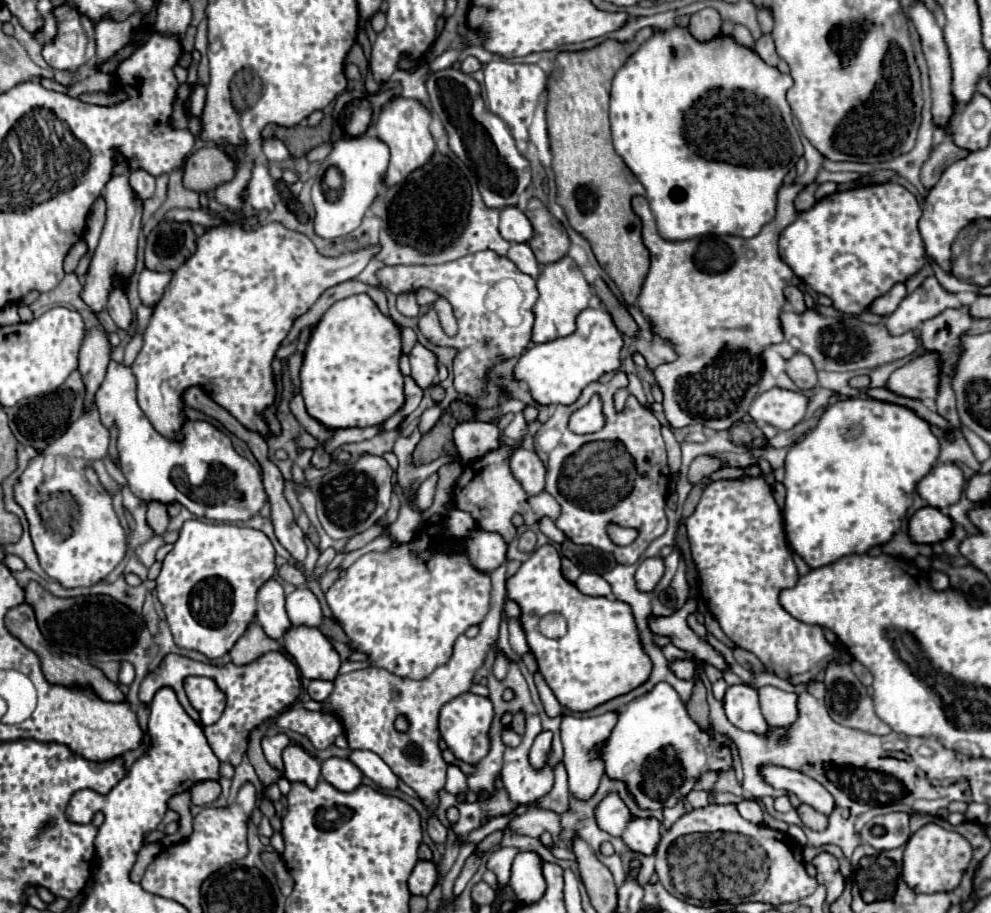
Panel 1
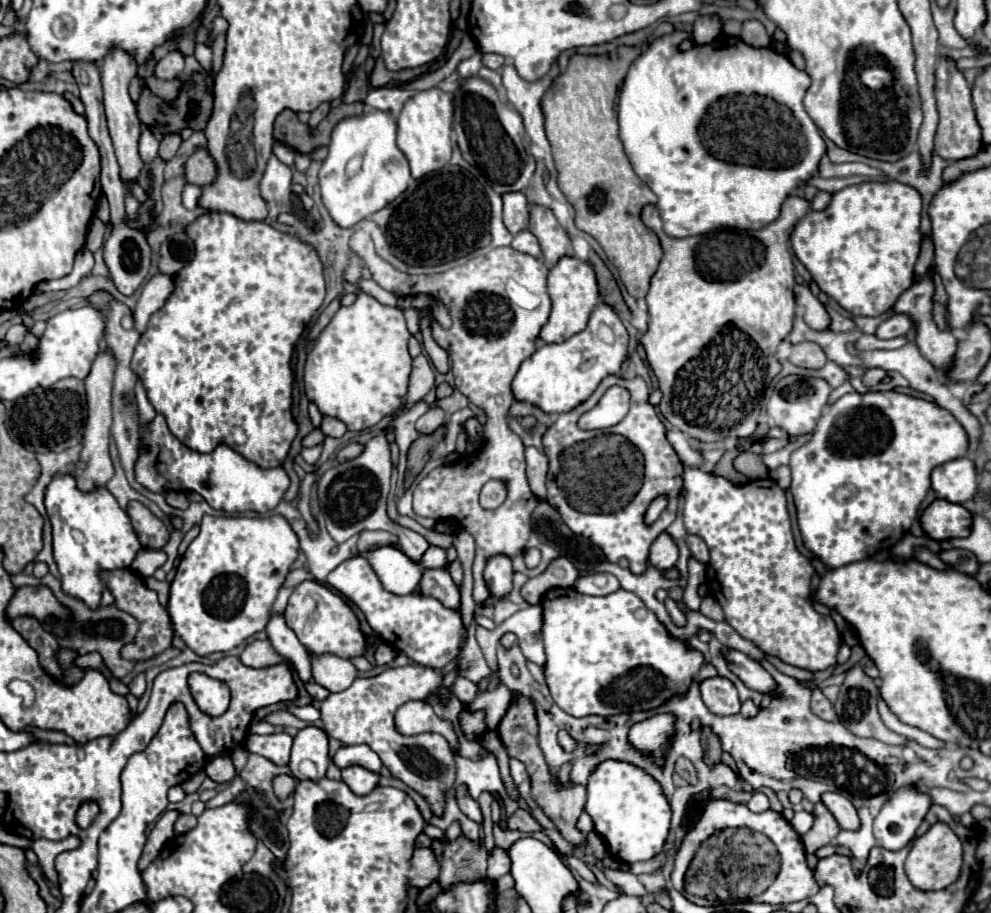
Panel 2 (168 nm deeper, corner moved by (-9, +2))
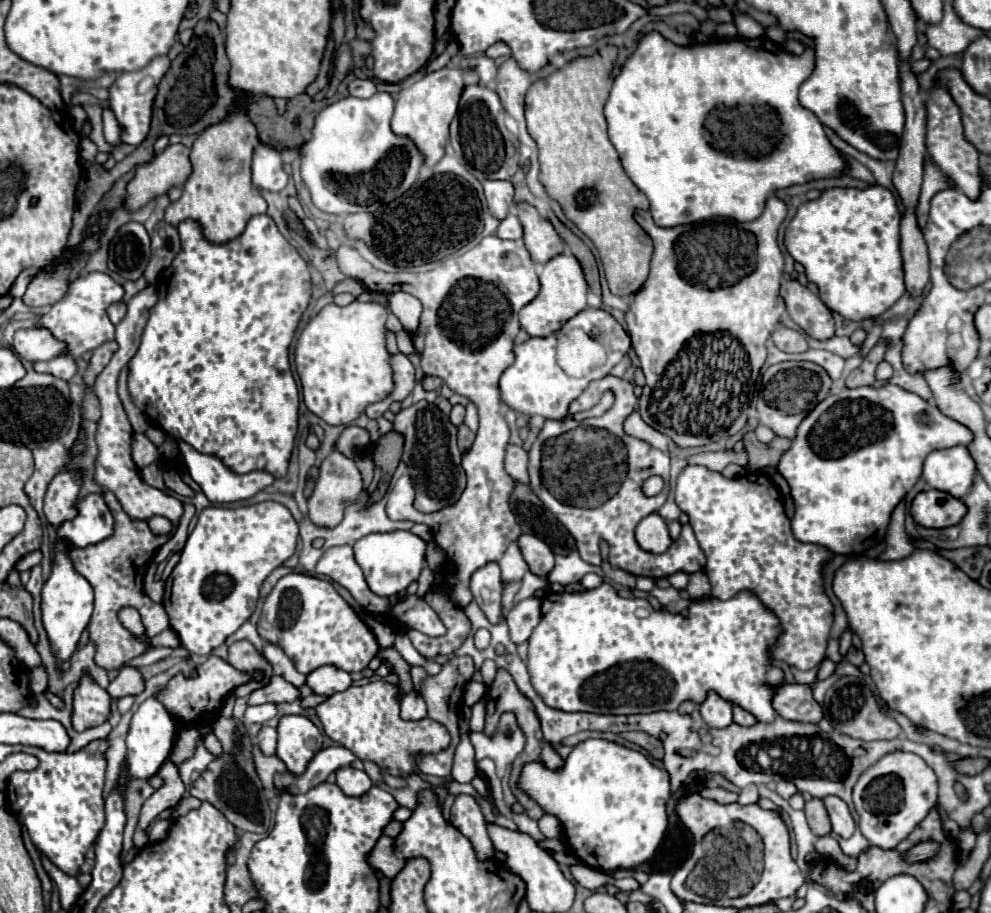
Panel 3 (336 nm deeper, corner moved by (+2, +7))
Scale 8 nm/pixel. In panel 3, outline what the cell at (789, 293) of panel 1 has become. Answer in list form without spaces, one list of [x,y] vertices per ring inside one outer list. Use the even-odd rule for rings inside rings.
[[[788,279],[780,287],[780,295],[788,307],[792,321],[800,325],[806,335],[820,341],[834,337],[832,311],[808,287],[800,285],[794,279]]]

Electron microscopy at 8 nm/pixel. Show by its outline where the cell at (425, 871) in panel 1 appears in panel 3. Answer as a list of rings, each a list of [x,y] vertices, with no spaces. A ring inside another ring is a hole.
[[[382,835],[376,841],[376,845],[372,847],[372,853],[368,853],[368,863],[372,865],[372,869],[378,869],[388,879],[394,879],[398,875],[398,871],[406,865],[406,859],[402,859],[398,853],[394,853],[392,837]]]

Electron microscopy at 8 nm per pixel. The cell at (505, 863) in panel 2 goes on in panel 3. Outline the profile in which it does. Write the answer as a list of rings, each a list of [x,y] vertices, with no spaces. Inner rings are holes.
[[[458,795],[450,809],[450,823],[474,845],[478,859],[494,857],[494,845],[486,833],[486,819],[472,795]]]

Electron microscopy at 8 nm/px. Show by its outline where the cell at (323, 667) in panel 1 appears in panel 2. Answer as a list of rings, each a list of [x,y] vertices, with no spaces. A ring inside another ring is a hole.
[[[311,654],[313,680],[329,692],[341,692],[357,678],[357,670],[347,658],[335,654]]]

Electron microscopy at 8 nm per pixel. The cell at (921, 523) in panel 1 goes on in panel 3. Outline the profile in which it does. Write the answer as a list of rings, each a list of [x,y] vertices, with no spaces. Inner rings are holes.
[[[930,489],[914,497],[910,513],[918,525],[942,529],[942,527],[958,525],[966,515],[966,505],[944,491]]]

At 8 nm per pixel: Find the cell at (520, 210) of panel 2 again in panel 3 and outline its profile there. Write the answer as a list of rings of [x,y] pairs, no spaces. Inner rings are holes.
[[[484,181],[484,195],[490,213],[496,219],[504,219],[508,215],[508,207],[512,205],[514,187],[510,181]]]

